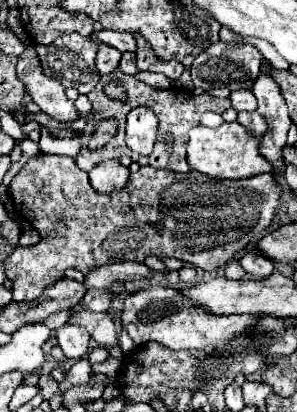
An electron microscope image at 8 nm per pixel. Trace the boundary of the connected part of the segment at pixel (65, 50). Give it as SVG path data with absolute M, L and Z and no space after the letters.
M66 33L62 37L58 37L54 43L50 45L34 45L36 47L36 53L40 57L40 63L42 63L42 71L46 75L50 75L52 79L60 81L64 87L74 87L78 89L80 93L88 95L100 81L100 73L94 65L94 59L96 59L96 49L98 49L98 43L92 41L90 37L82 37L78 33Z

